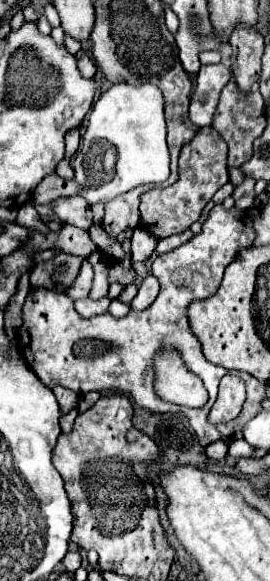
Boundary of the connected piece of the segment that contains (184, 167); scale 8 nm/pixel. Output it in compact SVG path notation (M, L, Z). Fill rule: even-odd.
M202 127L194 141L188 141L180 151L178 171L180 179L178 183L164 187L164 189L150 189L140 197L140 217L142 227L154 235L156 239L164 239L168 235L176 235L186 231L198 217L202 215L202 209L206 203L214 197L214 193L228 183L228 165L226 165L226 143L212 127Z

